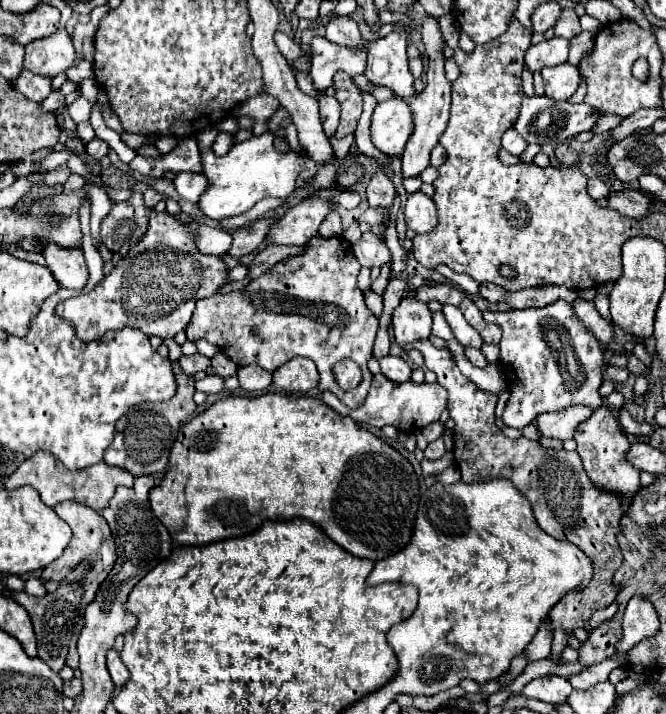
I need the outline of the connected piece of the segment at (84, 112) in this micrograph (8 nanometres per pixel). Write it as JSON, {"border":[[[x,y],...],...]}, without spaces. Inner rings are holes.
{"border":[[[78,98],[78,100],[74,100],[72,104],[68,104],[68,114],[70,114],[71,119],[79,124],[82,120],[88,120],[88,112],[90,112],[90,104],[88,104],[88,100],[86,98]]]}

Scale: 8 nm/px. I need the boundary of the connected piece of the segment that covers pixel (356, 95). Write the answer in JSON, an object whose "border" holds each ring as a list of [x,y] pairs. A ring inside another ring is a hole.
{"border":[[[338,72],[334,76],[334,90],[336,90],[334,96],[342,106],[342,118],[336,130],[336,138],[344,138],[346,134],[352,134],[358,124],[358,118],[362,114],[362,98],[354,80],[344,72]]]}

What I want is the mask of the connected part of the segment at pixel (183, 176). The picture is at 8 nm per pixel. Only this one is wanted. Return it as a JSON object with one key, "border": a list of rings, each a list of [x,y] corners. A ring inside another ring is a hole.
{"border":[[[178,172],[174,176],[174,188],[176,192],[190,202],[198,202],[200,194],[206,190],[208,180],[204,174],[196,174],[196,172]]]}

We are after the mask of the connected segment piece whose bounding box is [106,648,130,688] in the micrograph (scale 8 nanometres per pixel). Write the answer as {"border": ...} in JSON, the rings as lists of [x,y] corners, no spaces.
{"border":[[[114,648],[108,652],[106,666],[108,666],[108,672],[110,672],[110,676],[112,676],[114,684],[120,688],[120,686],[122,686],[122,684],[128,680],[130,672],[128,672],[128,668],[124,666],[124,662],[120,660],[120,654],[118,654]]]}

